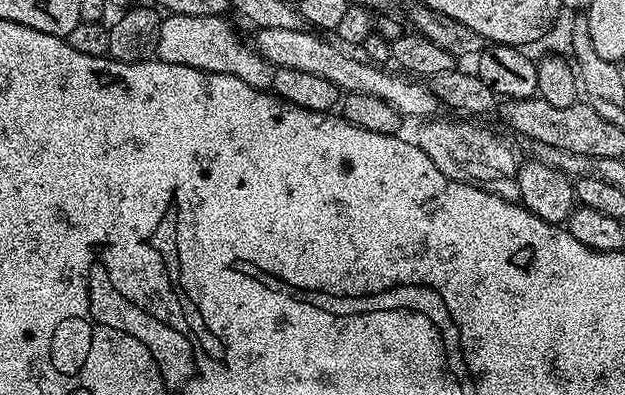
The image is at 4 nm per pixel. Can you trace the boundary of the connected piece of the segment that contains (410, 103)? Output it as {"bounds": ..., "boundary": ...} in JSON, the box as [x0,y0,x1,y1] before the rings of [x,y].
{"bounds":[252,29,443,122],"boundary":[[[263,29],[253,32],[252,47],[274,69],[290,68],[291,70],[304,70],[307,74],[316,74],[319,78],[327,78],[327,82],[335,82],[335,86],[342,93],[348,94],[375,94],[375,98],[383,98],[391,106],[395,106],[397,113],[403,118],[414,116],[417,122],[425,122],[438,115],[443,105],[437,100],[428,83],[417,78],[410,78],[396,71],[387,71],[384,67],[366,62],[364,59],[356,60],[348,56],[344,47],[335,45],[324,35],[313,30],[297,29]]]}

